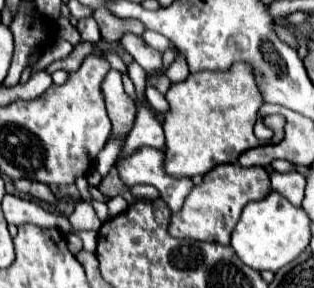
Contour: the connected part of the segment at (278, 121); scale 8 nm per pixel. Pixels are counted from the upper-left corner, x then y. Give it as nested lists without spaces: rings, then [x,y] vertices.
[[[270,115],[263,117],[265,125],[273,130],[273,137],[270,140],[271,144],[277,144],[284,137],[285,119],[281,115]]]

